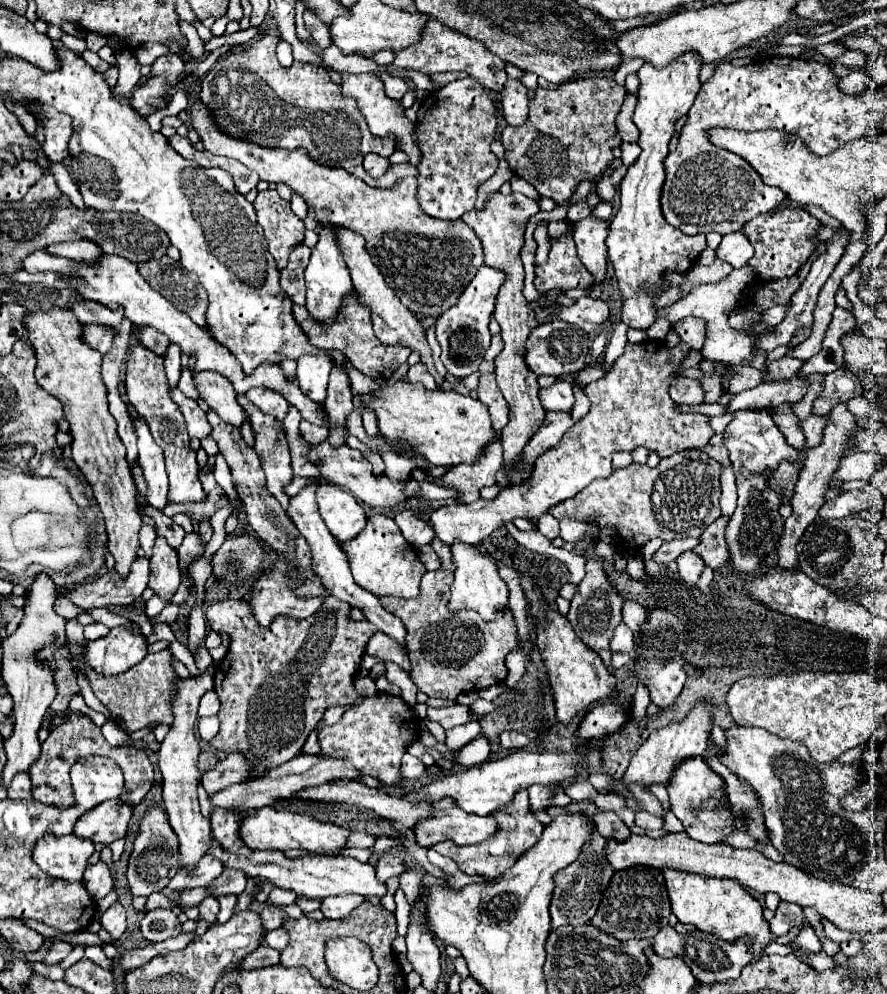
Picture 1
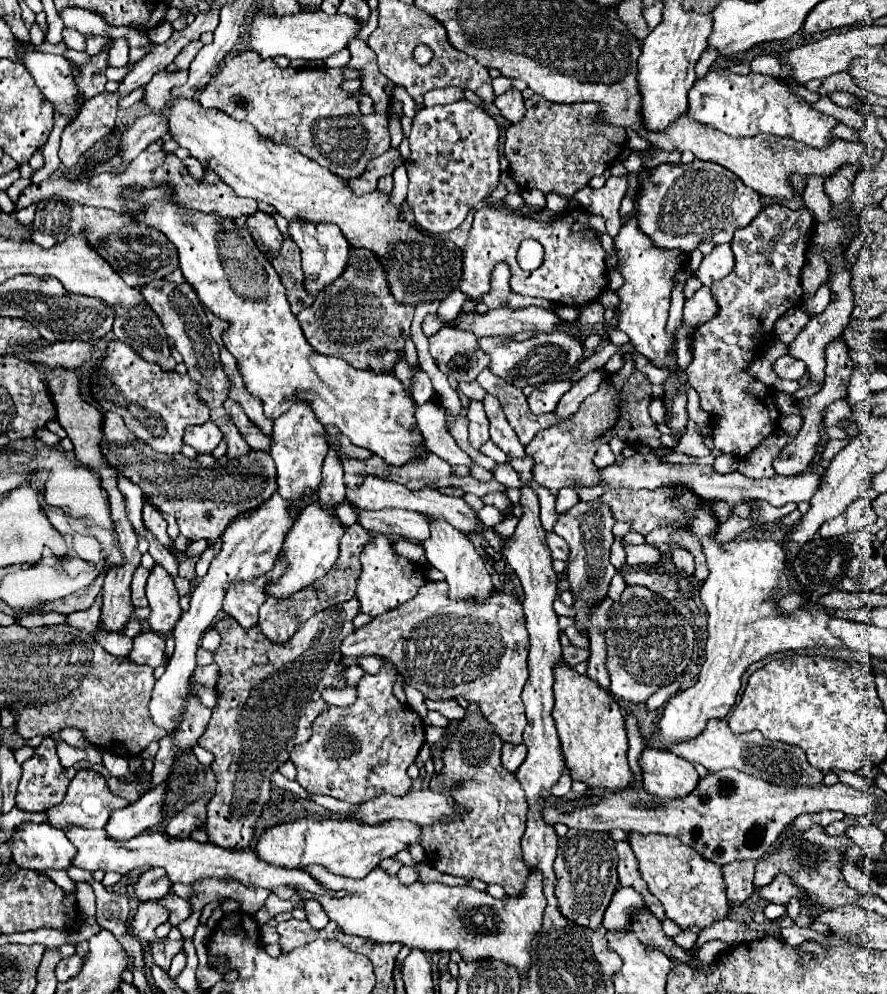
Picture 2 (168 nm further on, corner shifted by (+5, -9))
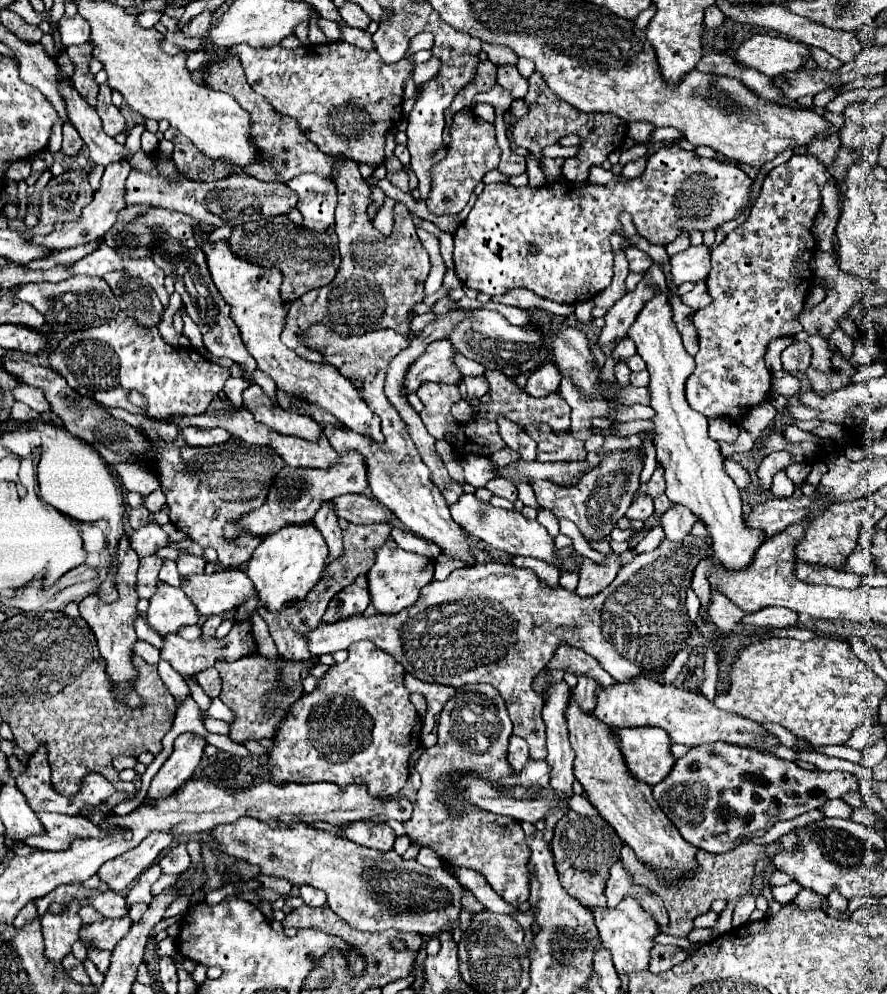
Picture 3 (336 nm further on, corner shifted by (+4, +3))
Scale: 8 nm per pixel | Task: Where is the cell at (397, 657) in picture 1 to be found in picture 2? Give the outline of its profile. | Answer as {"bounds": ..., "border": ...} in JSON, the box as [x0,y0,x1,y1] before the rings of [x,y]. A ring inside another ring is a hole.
{"bounds":[404,684,428,718],"border":[[[404,684],[404,690],[406,690],[406,696],[408,696],[408,704],[410,704],[410,708],[414,708],[422,718],[428,714],[428,708],[426,708],[426,704],[424,704],[424,696],[418,692],[418,690],[414,690],[414,688],[410,688],[408,684]]]}

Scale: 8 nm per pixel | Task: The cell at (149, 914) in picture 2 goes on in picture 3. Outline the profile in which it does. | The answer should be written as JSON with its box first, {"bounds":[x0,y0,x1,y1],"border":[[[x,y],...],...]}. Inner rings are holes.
{"bounds":[81,918,131,950],"border":[[[105,918],[103,922],[95,922],[89,926],[81,928],[81,940],[83,942],[93,942],[97,948],[103,950],[113,950],[115,944],[129,932],[131,928],[131,918]]]}

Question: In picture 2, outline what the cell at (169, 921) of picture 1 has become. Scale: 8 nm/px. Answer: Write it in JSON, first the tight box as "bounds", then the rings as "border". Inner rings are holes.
{"bounds":[152,940,182,972],"border":[[[164,940],[160,944],[152,944],[152,958],[164,972],[168,972],[170,962],[178,952],[182,952],[182,940],[178,940],[178,942],[176,940]]]}

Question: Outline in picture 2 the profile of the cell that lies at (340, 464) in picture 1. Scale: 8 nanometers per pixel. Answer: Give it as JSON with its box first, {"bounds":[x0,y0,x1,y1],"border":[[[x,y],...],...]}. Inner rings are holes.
{"bounds":[346,478,508,552],"border":[[[366,478],[358,488],[354,490],[346,490],[348,494],[348,500],[354,508],[358,510],[384,510],[384,508],[402,508],[402,510],[414,510],[414,512],[424,512],[424,514],[432,514],[432,516],[442,516],[446,522],[450,522],[456,530],[464,532],[464,534],[472,534],[472,532],[478,532],[486,538],[486,542],[496,550],[496,552],[502,552],[504,548],[504,542],[508,540],[506,536],[498,534],[494,526],[484,526],[478,518],[478,514],[462,500],[462,498],[454,498],[454,496],[446,496],[446,494],[440,494],[438,490],[432,490],[432,488],[420,488],[420,490],[410,490],[402,484],[396,484],[396,482],[388,482],[388,480],[380,480],[380,478]]]}

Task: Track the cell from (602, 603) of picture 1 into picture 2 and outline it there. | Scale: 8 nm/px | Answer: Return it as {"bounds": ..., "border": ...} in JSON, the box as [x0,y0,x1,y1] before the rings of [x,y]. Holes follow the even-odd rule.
{"bounds":[554,498,616,628],"border":[[[600,498],[592,500],[592,502],[578,502],[576,506],[572,506],[570,510],[566,510],[564,514],[558,516],[558,522],[554,524],[554,532],[558,536],[562,536],[568,544],[570,544],[570,560],[568,560],[568,580],[572,586],[572,592],[576,596],[576,622],[584,628],[588,628],[588,610],[602,598],[606,598],[608,594],[608,586],[612,576],[616,574],[616,568],[610,564],[610,548],[614,544],[614,534],[612,534],[612,526],[614,526],[614,518],[612,518],[612,510],[608,510],[608,506],[604,506],[604,502],[600,502]]]}

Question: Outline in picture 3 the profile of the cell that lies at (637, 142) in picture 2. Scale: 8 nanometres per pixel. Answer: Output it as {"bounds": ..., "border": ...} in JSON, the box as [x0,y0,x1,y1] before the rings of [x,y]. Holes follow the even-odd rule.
{"bounds":[651,128,683,142],"border":[[[655,128],[651,134],[651,142],[673,142],[677,138],[681,138],[683,134],[675,128]]]}

